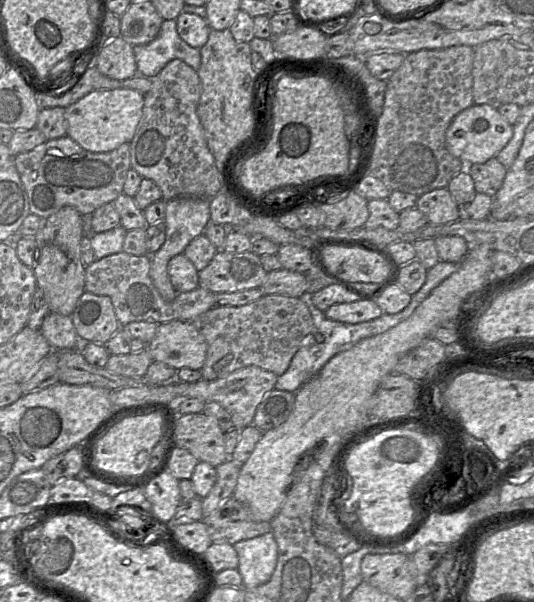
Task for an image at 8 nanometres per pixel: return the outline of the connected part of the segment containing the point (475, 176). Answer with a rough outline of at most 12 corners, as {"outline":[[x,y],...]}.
{"outline":[[497,157],[467,165],[477,193],[495,197],[507,168]]}

